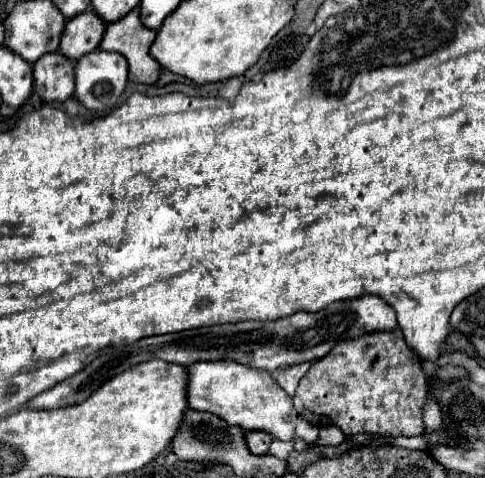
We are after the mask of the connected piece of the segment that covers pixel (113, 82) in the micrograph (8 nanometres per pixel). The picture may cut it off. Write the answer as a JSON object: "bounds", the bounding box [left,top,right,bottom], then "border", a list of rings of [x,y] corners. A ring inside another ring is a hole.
{"bounds":[75,49,127,113],"border":[[[97,49],[83,55],[75,63],[75,97],[91,113],[103,113],[115,107],[119,95],[125,89],[125,83],[127,83],[127,59],[121,53],[109,53]]]}

